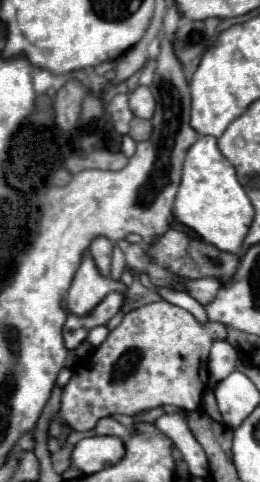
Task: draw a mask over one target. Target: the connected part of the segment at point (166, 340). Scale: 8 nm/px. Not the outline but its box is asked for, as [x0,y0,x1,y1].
[49,300,221,436]

